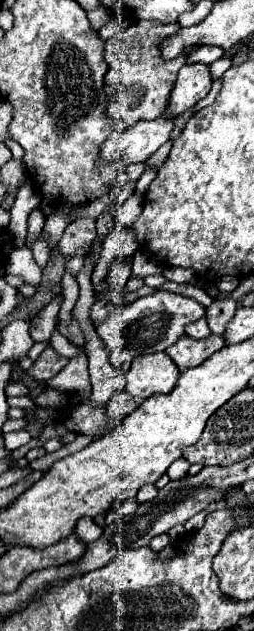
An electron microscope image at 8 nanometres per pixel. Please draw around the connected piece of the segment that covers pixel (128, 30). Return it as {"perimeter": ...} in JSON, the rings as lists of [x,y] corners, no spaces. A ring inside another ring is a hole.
{"perimeter":[[[113,18],[112,37],[105,40],[104,48],[104,60],[109,67],[104,78],[107,100],[109,100],[107,118],[113,122],[115,132],[121,132],[121,130],[133,126],[135,122],[155,120],[155,118],[163,116],[163,112],[167,108],[169,92],[177,78],[177,72],[185,64],[185,58],[191,52],[191,50],[187,50],[179,58],[165,62],[163,58],[159,58],[157,42],[161,42],[169,34],[175,34],[179,30],[179,24],[161,26],[156,21],[130,19],[135,22],[128,24],[125,28],[125,22],[114,23],[114,21],[127,21],[123,19],[127,18]],[[155,56],[157,56],[157,60],[155,60]],[[125,80],[127,80],[127,92],[123,92],[119,88]]]}

